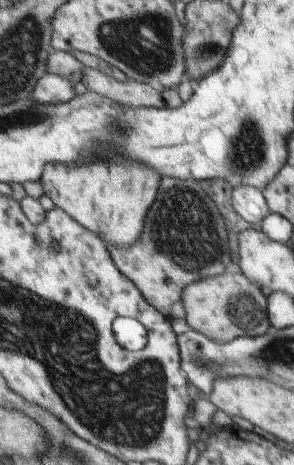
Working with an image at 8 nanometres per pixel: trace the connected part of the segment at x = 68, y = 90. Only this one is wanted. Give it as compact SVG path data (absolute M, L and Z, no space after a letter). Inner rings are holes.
M45 74L31 93L31 100L42 105L56 105L69 102L75 95L73 85L60 75Z

